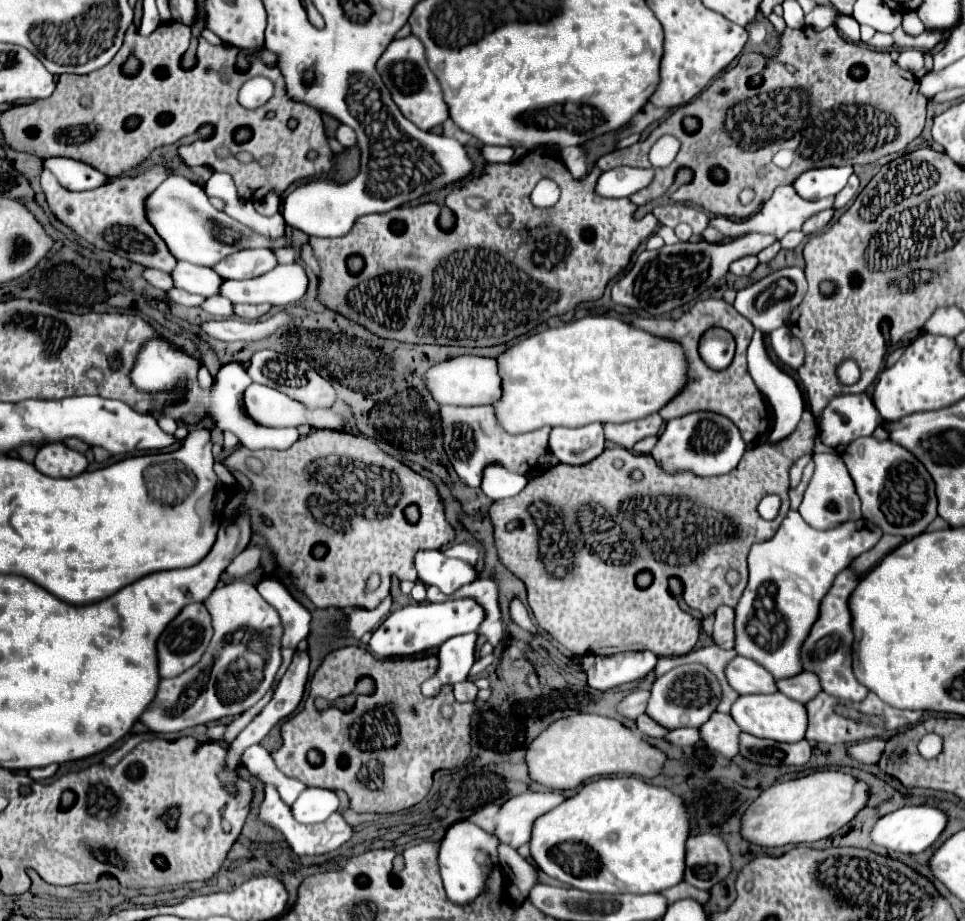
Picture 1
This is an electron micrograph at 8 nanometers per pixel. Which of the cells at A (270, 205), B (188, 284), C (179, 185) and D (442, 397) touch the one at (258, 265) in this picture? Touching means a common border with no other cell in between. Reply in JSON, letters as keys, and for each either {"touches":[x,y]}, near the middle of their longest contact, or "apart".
{"A":"apart","B":{"touches":[216,273]},"C":{"touches":[242,249]},"D":"apart"}

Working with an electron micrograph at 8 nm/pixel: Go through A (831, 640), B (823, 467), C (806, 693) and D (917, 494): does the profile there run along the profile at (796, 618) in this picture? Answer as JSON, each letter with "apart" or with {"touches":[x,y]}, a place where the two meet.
{"A":{"touches":[816,619]},"B":{"touches":[824,529]},"C":{"touches":[789,677]},"D":{"touches":[873,523]}}

